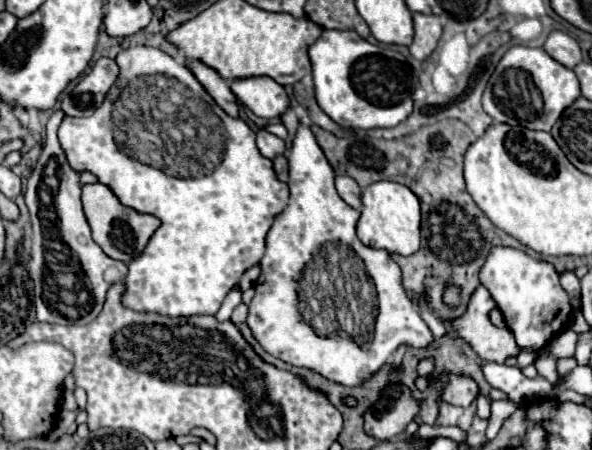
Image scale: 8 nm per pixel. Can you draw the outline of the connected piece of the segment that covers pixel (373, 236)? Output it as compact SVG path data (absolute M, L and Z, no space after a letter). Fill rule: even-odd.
M381 180L363 190L363 208L357 224L357 236L365 246L383 248L391 254L411 256L419 248L421 240L421 212L419 198L403 184Z

